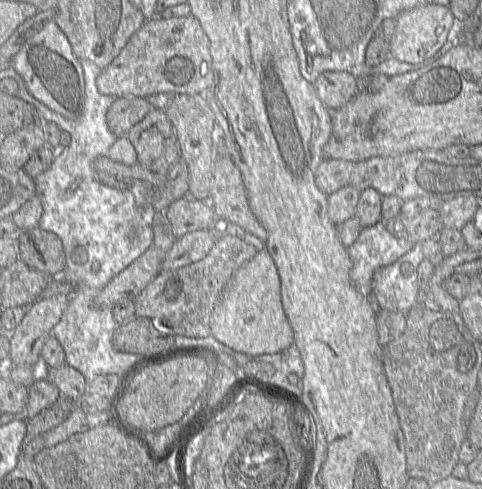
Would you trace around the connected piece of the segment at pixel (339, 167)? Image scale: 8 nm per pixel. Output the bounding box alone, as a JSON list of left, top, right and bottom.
[315,158,355,196]

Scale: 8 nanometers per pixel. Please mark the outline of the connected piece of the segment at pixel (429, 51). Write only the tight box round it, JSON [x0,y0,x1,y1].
[390,4,457,64]

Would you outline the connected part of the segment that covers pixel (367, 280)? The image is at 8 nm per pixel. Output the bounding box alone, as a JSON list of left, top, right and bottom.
[347,220,415,299]

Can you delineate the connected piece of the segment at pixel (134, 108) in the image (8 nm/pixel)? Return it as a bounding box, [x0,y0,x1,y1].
[106,97,152,137]

